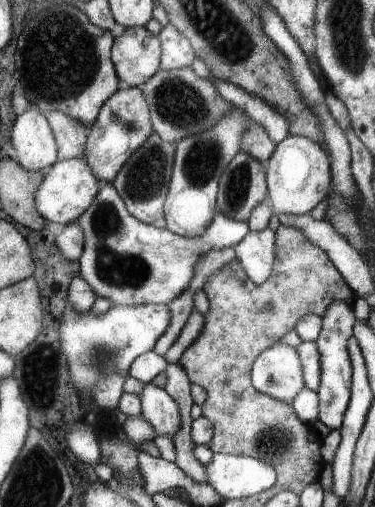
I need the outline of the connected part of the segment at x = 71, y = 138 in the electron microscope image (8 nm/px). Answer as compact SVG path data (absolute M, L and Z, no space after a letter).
M46 111L43 116L55 139L58 160L82 157L87 136L86 126L59 111Z

